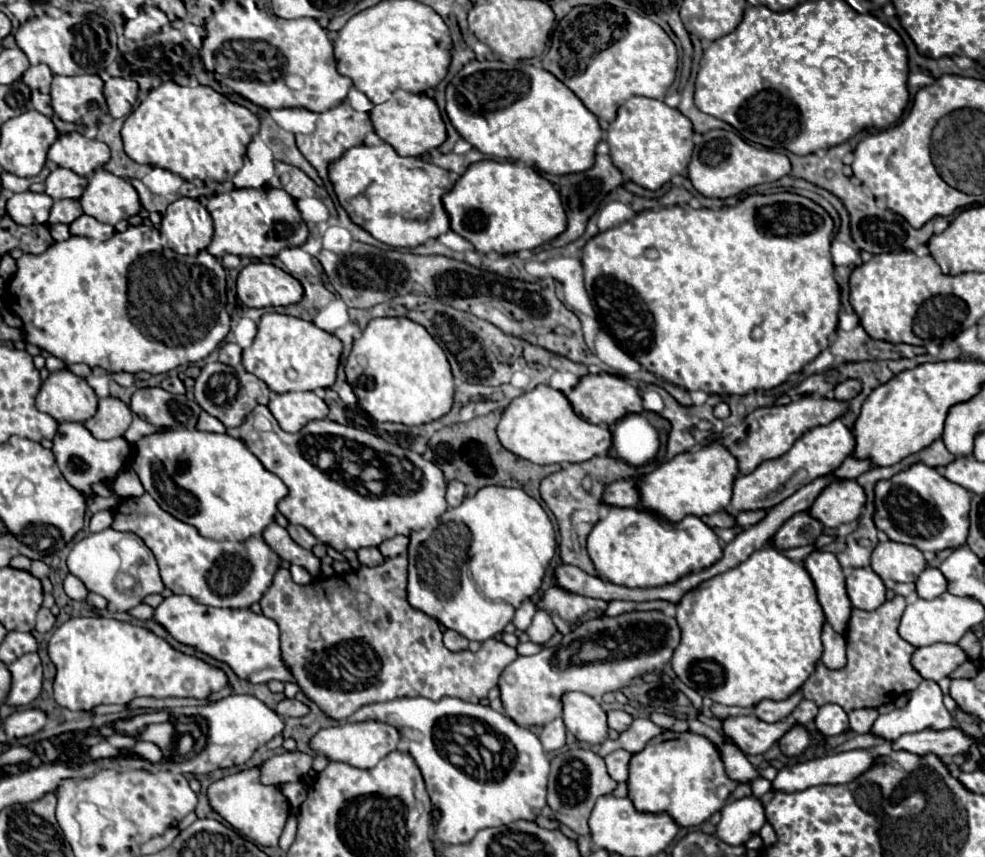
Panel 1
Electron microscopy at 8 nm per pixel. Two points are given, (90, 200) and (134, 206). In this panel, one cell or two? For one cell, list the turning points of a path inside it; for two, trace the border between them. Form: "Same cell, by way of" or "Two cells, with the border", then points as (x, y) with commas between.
Same cell, by way of (111, 199)

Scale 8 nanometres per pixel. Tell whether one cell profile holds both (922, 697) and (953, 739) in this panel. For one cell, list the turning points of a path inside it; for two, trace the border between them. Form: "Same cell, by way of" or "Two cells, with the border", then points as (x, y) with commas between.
Two cells, with the border (888, 744), (907, 733), (918, 733), (928, 728), (935, 731), (944, 731), (955, 726)

